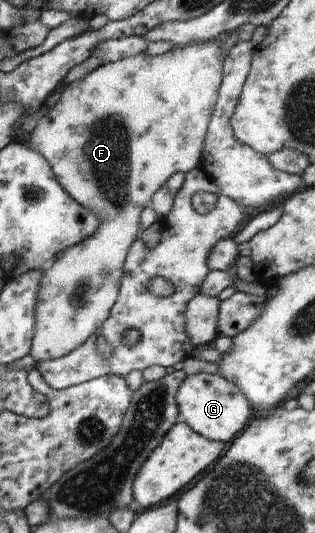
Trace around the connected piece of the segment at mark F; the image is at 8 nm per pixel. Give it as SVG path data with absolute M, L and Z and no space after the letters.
M224 37L193 43L184 47L173 47L162 55L147 56L145 53L141 53L102 64L81 80L65 86L59 100L47 111L47 114L42 119L38 120L35 130L30 132L26 145L47 159L58 183L73 200L76 200L80 205L83 205L87 210L95 213L101 219L98 229L89 238L83 239L80 243L60 253L48 269L45 268L42 270L42 281L36 294L37 302L35 303L34 310L35 328L30 348L30 354L36 361L48 361L68 355L72 350L83 345L91 335L94 335L95 331L100 330L102 322L109 316L111 307L117 300L127 253L131 245L139 240L139 235L141 234L140 216L143 210L149 206L152 196L159 188L165 185L165 182L169 180L172 174L178 171L186 173L199 166L203 143L208 131L208 124L218 99L219 85L222 83L223 78L223 60L225 60L224 50L222 49L223 39Z

